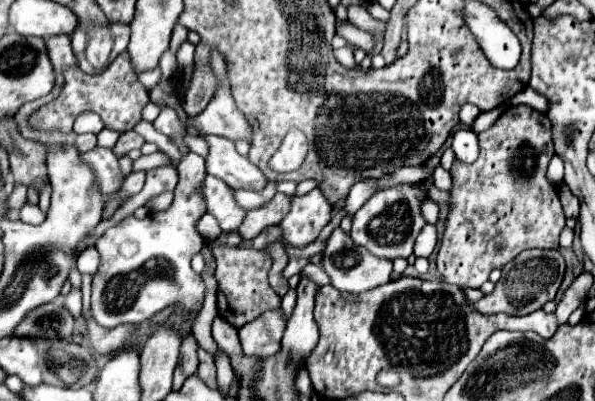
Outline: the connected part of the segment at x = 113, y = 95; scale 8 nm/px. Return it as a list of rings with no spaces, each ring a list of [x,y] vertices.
[[[123,51],[115,61],[111,61],[111,65],[99,75],[87,75],[79,67],[65,67],[63,75],[65,75],[65,85],[59,97],[31,113],[29,125],[33,129],[69,133],[73,129],[73,121],[77,119],[77,115],[85,111],[95,111],[103,119],[107,129],[113,129],[119,133],[132,130],[142,120],[141,111],[148,103],[149,93],[137,81],[131,65],[131,57],[127,51]]]

